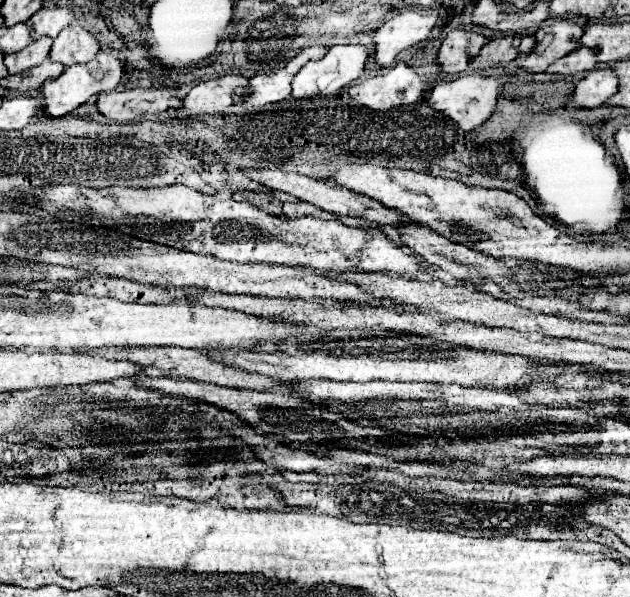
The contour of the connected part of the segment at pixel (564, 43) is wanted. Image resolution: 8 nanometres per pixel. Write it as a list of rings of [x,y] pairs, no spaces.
[[[565,18],[549,20],[535,32],[533,50],[527,56],[521,54],[515,64],[523,72],[545,72],[557,58],[563,58],[569,54],[569,50],[577,48],[577,40],[581,38],[583,30],[583,26]]]

